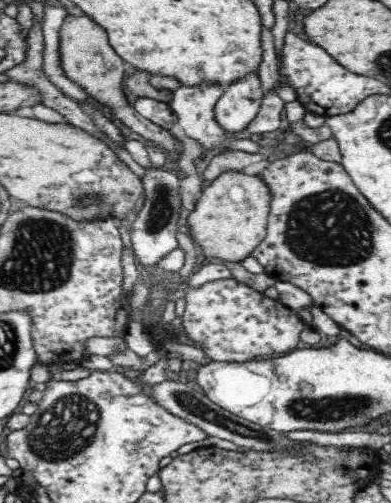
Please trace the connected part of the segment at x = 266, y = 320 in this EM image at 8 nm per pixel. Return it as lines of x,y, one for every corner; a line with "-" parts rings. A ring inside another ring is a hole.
233,277
210,280
199,286
189,285
185,291
185,310
183,314
183,329
199,348
213,361
217,362
251,362
263,358
272,358
297,350
299,336
305,330
305,324
298,314
287,308
279,300
273,300
263,292
241,282

